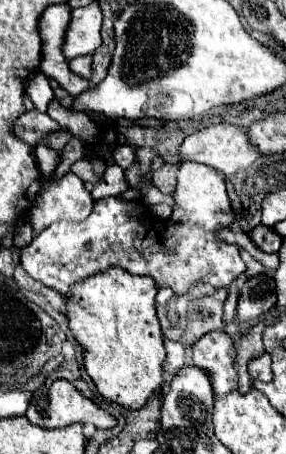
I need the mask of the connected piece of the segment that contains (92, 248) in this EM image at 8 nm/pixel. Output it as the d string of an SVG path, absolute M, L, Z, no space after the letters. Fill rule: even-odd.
M181 163L173 201L173 213L163 221L147 213L145 205L137 199L103 197L95 201L87 219L79 223L53 223L33 237L33 241L21 249L21 267L35 281L55 289L65 299L71 297L75 283L109 267L121 267L131 275L151 277L157 289L169 287L175 295L187 293L197 283L229 287L231 281L245 273L245 263L235 245L227 245L217 237L217 231L229 227L235 219L223 175L207 165Z

